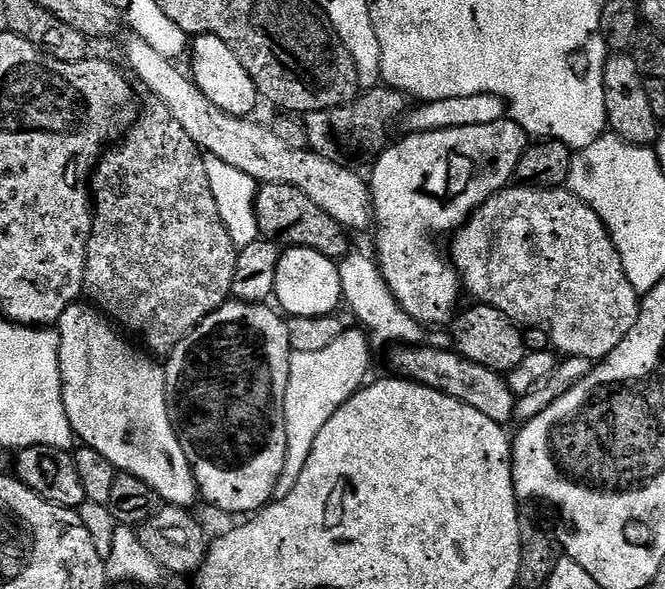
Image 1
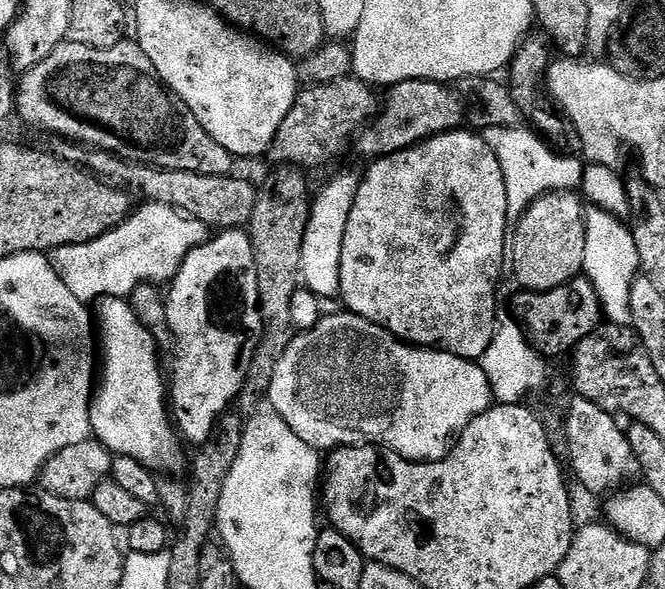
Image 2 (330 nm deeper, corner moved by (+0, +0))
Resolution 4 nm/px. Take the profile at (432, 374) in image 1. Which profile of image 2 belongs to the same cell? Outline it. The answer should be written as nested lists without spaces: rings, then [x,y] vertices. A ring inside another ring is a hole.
[[[579,398],[573,401],[568,408],[566,421],[570,438],[569,461],[572,472],[576,475],[575,479],[586,486],[586,490],[594,490],[594,494],[601,498],[631,485],[640,476],[640,467],[638,458],[634,458],[634,450],[630,450],[627,431],[622,424],[620,428],[621,421],[594,402]]]

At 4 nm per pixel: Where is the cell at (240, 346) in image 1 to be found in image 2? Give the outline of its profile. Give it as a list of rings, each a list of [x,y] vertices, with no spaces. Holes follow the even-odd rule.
[[[224,230],[192,250],[170,282],[166,303],[169,330],[176,346],[172,376],[170,372],[170,416],[181,437],[189,445],[203,446],[212,439],[218,421],[231,409],[228,407],[235,402],[236,396],[238,400],[243,393],[252,353],[258,343],[257,325],[261,323],[262,317],[251,235],[244,230]]]

